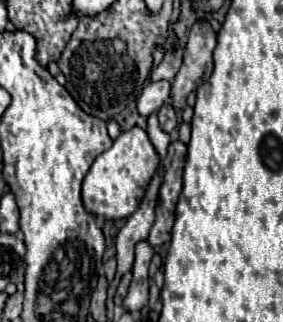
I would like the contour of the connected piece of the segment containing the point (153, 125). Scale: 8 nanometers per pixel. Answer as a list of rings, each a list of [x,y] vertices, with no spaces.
[[[154,112],[154,114],[148,116],[148,128],[146,128],[146,132],[148,132],[150,142],[154,144],[158,156],[160,156],[160,160],[162,160],[162,158],[166,156],[166,148],[168,148],[168,144],[170,144],[170,138],[168,138],[168,134],[166,134],[164,130],[160,130],[160,126],[158,126],[158,112]]]

